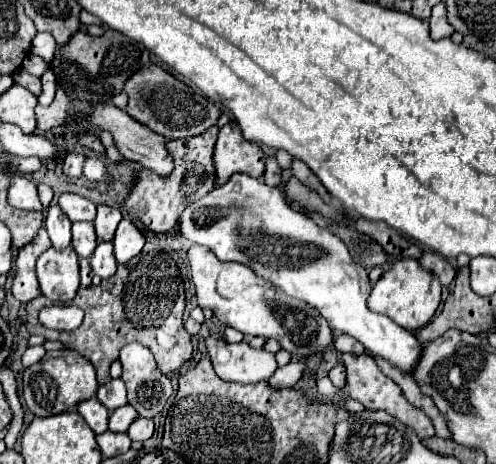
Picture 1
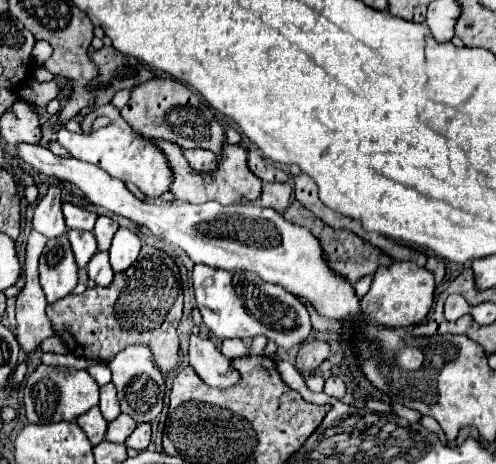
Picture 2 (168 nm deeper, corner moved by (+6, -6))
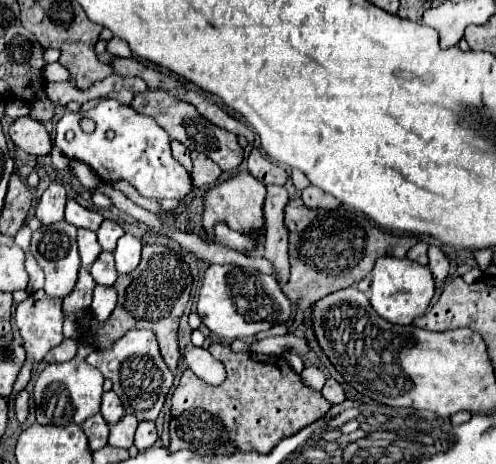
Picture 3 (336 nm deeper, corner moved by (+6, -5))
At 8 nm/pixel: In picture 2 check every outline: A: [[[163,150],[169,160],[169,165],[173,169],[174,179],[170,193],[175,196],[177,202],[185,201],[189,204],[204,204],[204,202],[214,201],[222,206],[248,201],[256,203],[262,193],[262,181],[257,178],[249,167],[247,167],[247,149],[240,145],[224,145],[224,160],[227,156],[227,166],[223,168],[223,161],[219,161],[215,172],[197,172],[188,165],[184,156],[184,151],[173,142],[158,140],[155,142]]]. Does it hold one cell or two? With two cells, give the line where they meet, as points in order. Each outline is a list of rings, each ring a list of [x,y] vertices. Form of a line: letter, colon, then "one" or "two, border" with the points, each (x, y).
A: one

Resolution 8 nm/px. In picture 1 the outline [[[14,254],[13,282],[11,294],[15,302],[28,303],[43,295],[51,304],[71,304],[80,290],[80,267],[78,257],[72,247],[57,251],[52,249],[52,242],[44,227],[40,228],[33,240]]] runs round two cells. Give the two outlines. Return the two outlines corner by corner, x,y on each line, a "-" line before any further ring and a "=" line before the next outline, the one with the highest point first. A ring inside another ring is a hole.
44,227
40,228
33,240
20,248
14,254
13,282
11,282
11,294
15,302
28,303
40,296
40,288
36,275
37,259
43,252
52,248
51,239
=
72,247
57,251
49,248
39,256
36,263
36,275
40,295
48,298
51,304
71,304
80,290
80,267
78,257

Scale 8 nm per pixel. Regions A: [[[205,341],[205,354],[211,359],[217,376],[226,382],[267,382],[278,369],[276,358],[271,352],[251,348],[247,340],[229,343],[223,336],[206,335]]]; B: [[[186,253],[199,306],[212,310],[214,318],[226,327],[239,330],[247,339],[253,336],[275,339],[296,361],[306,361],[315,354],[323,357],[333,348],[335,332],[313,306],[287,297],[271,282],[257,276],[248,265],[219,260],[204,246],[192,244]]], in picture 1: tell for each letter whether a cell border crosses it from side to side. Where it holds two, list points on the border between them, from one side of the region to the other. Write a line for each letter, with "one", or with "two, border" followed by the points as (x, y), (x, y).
A: one
B: one

